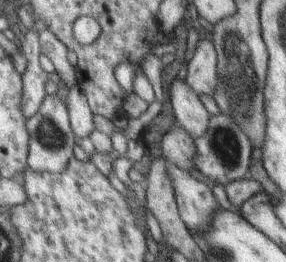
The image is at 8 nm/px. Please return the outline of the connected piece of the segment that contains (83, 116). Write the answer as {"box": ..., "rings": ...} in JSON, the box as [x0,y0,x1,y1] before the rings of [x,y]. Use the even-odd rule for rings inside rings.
{"box":[66,84,94,138],"rings":[[[76,84],[68,88],[66,96],[68,123],[73,135],[77,138],[89,136],[94,129],[92,105],[85,98],[82,88]]]}

